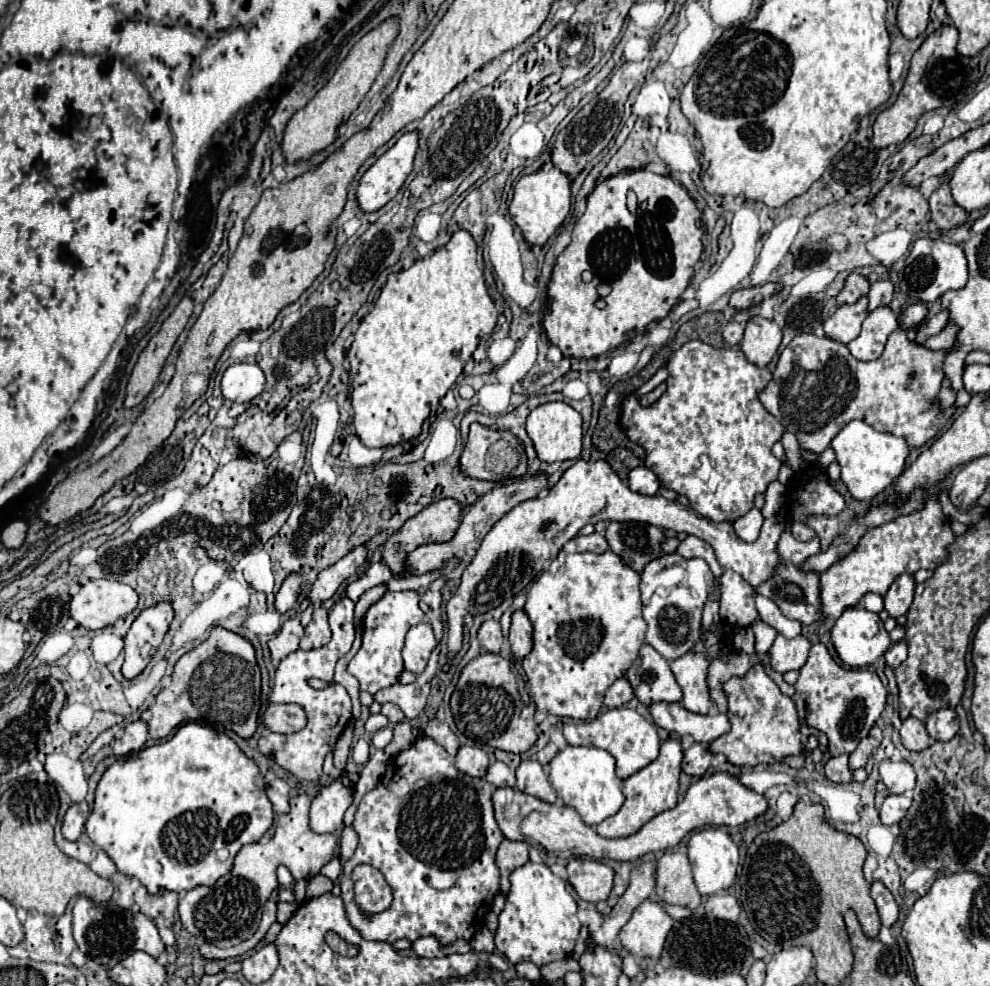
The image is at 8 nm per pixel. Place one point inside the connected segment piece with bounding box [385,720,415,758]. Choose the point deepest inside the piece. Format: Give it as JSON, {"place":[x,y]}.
{"place":[402,737]}

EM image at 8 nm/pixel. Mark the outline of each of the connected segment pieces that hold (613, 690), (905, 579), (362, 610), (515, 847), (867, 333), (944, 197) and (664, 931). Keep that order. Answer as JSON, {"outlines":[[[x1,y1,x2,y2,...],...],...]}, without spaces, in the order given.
{"outlines":[[[619,678,611,684,611,688,605,694,605,708,619,708,623,704,627,704,633,698,633,690,631,684,627,682,627,678]],[[901,574,889,588,889,592,883,596,885,600,885,610,889,612,891,618,899,618,907,614,911,602,913,602,913,592,915,592,915,580,909,574]],[[385,584,367,590,367,592,359,598,359,602,355,604,355,626,357,626,357,628,363,624,363,614,367,614,367,610,369,610,375,602,379,602,379,598,383,598,383,594,387,594,387,586,385,586]],[[503,840,497,852,497,866,501,870,501,892,509,892,509,874,529,862,529,844,517,840]],[[883,306,883,308,873,310,865,318,861,334,853,342,849,342,851,354,861,362,877,360,883,354,883,348,885,348,885,342,887,342,889,334,897,326,899,326,897,316,891,312,891,308]],[[949,178,943,182,943,186,935,194,931,194,929,206,931,206,933,222,939,226,939,230,951,230,955,226,961,226,967,218,965,210,953,204,953,198,949,192]],[[657,900,639,904,631,920,621,928,619,938,623,948,635,956,659,956,665,938,673,926,673,918]]]}

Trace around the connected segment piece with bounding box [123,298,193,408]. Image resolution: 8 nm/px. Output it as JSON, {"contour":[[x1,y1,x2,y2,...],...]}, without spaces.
{"contour":[[183,298,177,308,171,312,171,316,161,324,159,332,149,340,145,350,139,354,139,360,131,372,129,384,127,384,127,394,125,394,125,408,135,408,155,386,161,368,177,342,179,334,183,332,189,316,193,312,193,302,191,298]]}

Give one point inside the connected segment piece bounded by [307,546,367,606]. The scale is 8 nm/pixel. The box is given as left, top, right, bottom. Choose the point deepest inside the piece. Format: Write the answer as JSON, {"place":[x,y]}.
{"place":[328,582]}

